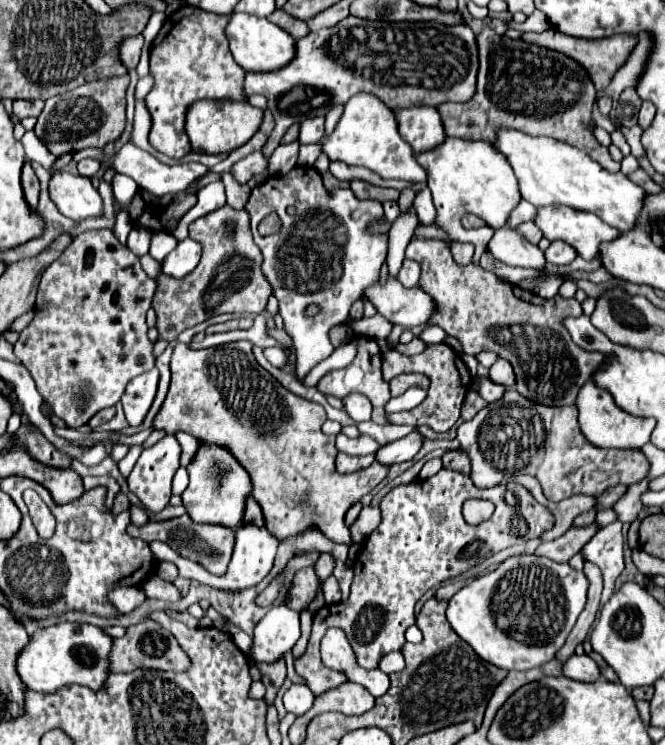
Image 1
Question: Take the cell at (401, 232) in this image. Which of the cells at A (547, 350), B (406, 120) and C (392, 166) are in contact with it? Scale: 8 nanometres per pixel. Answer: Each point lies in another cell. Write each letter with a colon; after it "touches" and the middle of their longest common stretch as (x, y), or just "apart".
A: touches (407, 245)
B: apart
C: apart

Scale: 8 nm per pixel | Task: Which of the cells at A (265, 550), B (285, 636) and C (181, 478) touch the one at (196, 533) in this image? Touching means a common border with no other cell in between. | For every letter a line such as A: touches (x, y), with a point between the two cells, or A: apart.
A: touches (231, 555)
B: apart
C: apart

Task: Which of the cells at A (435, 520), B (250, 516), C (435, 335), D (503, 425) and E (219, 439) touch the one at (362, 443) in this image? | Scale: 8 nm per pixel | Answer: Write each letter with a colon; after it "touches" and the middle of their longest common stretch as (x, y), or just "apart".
A: apart
B: apart
C: apart
D: apart
E: touches (336, 445)

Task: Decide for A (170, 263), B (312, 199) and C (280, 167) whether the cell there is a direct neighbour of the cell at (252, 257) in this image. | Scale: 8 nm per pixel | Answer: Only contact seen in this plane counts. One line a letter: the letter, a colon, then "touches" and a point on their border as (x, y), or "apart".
A: touches (195, 267)
B: touches (260, 251)
C: apart

